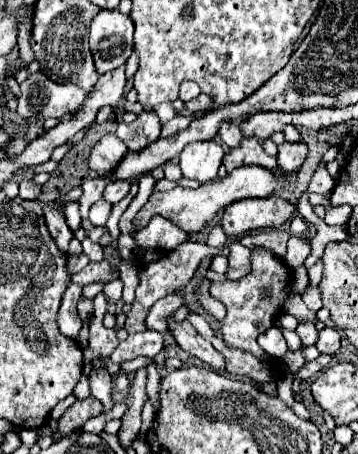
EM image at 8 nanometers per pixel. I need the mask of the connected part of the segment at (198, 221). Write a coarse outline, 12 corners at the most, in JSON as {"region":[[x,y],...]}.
{"region":[[242,166],[196,190],[154,190],[134,232],[162,216],[188,234],[202,232],[236,200],[264,198],[288,174]]}

